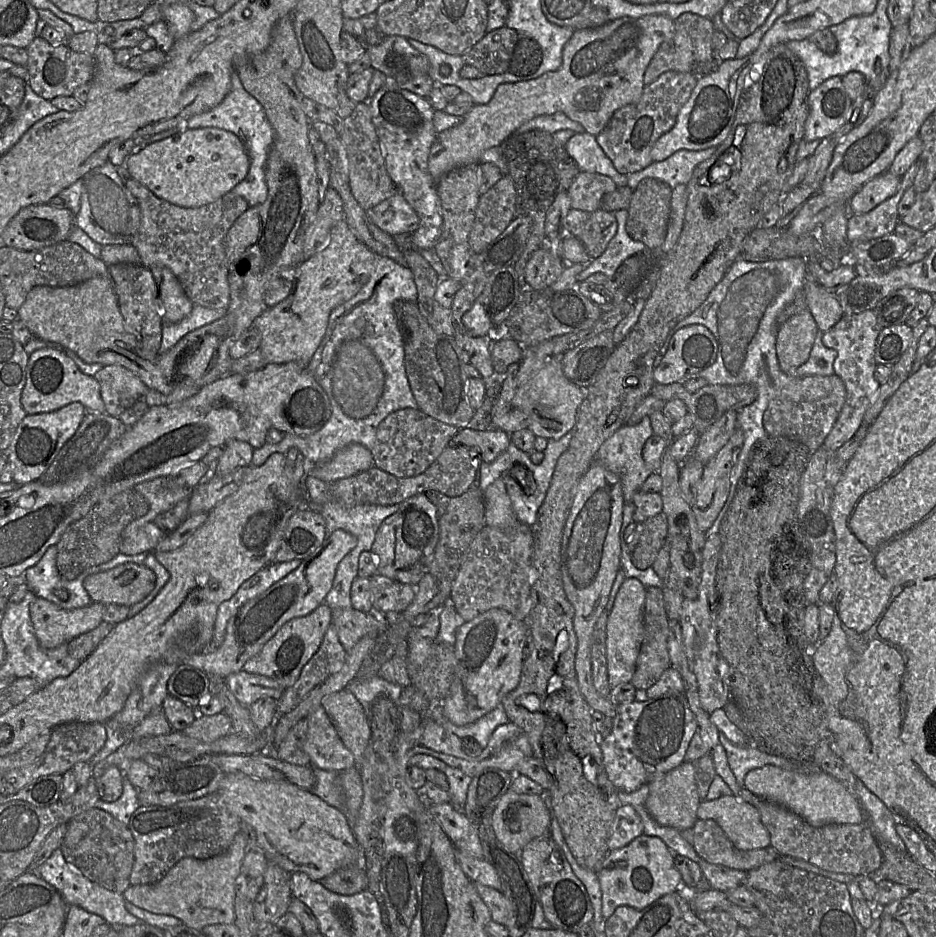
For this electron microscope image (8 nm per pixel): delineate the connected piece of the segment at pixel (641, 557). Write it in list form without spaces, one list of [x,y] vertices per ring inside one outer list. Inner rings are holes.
[[[660,513],[638,525],[641,525],[641,535],[631,552],[631,560],[637,569],[645,570],[653,566],[659,551],[667,542],[668,522],[665,514]]]

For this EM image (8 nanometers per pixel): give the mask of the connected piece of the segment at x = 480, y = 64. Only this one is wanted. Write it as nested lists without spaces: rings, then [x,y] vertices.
[[[501,27],[484,37],[461,55],[465,65],[477,68],[484,75],[506,72],[521,36],[511,28]]]

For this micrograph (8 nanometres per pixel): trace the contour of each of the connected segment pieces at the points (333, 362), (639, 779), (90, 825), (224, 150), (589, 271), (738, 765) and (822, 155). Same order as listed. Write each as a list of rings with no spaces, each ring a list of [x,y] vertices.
[[[377,255],[375,270],[367,282],[350,299],[331,312],[325,335],[306,366],[330,400],[331,416],[328,422],[311,435],[301,437],[286,433],[280,443],[265,443],[255,449],[252,456],[252,464],[255,467],[263,465],[273,453],[286,455],[291,448],[298,449],[311,463],[328,461],[340,449],[352,443],[361,444],[371,451],[378,426],[388,415],[404,408],[418,408],[405,370],[403,338],[394,311],[395,303],[398,301],[417,303],[417,288],[412,271],[407,265],[403,266],[390,257]]]
[[[667,692],[645,701],[617,703],[612,731],[600,740],[608,778],[618,790],[637,790],[685,761],[689,743],[697,731],[696,717],[682,692]]]
[[[96,807],[80,813],[67,823],[67,831],[60,849],[70,864],[75,865],[85,877],[110,891],[123,893],[130,886],[130,874],[134,864],[134,840],[127,825],[108,812]]]
[[[215,127],[185,129],[136,149],[126,159],[131,177],[157,197],[185,208],[211,203],[242,182],[250,167],[242,141],[234,133]]]
[[[620,209],[613,212],[617,220],[617,232],[609,242],[604,253],[596,259],[592,259],[588,266],[577,276],[580,283],[594,273],[603,273],[610,279],[614,278],[619,266],[633,253],[642,251],[647,246],[632,239],[626,230],[628,209]]]
[[[720,731],[719,741],[726,752],[729,767],[740,787],[744,787],[745,776],[750,770],[765,765],[774,765],[792,771],[821,770],[814,762],[792,762],[763,752],[750,743],[744,746],[735,745]]]
[[[857,96],[853,101],[853,113],[850,120],[837,131],[821,140],[819,146],[810,157],[809,169],[802,181],[811,187],[820,187],[825,178],[826,171],[831,163],[836,146],[844,139],[846,134],[857,125],[857,119],[864,102],[863,96]]]

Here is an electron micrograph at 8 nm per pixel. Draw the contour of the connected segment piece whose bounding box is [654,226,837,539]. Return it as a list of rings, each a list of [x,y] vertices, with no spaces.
[[[759,226],[754,229],[745,240],[740,257],[733,263],[723,279],[708,294],[703,303],[672,328],[654,360],[655,368],[662,361],[677,331],[687,325],[701,324],[706,326],[715,336],[718,343],[718,353],[715,362],[696,375],[700,375],[706,379],[708,384],[750,384],[754,386],[757,391],[757,397],[754,402],[738,411],[737,422],[739,428],[744,433],[744,444],[731,474],[730,493],[717,519],[709,530],[705,532],[706,539],[719,534],[722,520],[733,500],[738,482],[746,467],[753,446],[768,435],[764,428],[763,417],[769,402],[775,398],[783,388],[791,383],[796,383],[797,379],[809,375],[829,376],[834,374],[834,362],[837,357],[837,351],[823,344],[822,337],[824,332],[821,330],[817,333],[808,360],[796,370],[795,374],[787,374],[780,367],[776,348],[779,331],[777,318],[784,308],[803,291],[807,278],[807,260],[800,257],[800,254],[796,254],[797,237],[798,236],[792,234],[788,228],[778,228],[776,226],[765,228]]]

